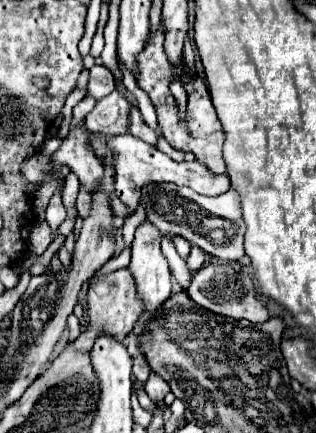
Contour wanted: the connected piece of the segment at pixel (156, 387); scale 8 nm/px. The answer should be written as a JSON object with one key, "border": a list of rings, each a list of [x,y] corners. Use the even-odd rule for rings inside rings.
{"border":[[[151,374],[151,376],[149,376],[149,380],[145,382],[145,392],[149,394],[149,398],[151,398],[153,402],[161,404],[161,402],[163,402],[163,398],[165,398],[165,394],[169,392],[169,384],[167,384],[161,376]]]}

